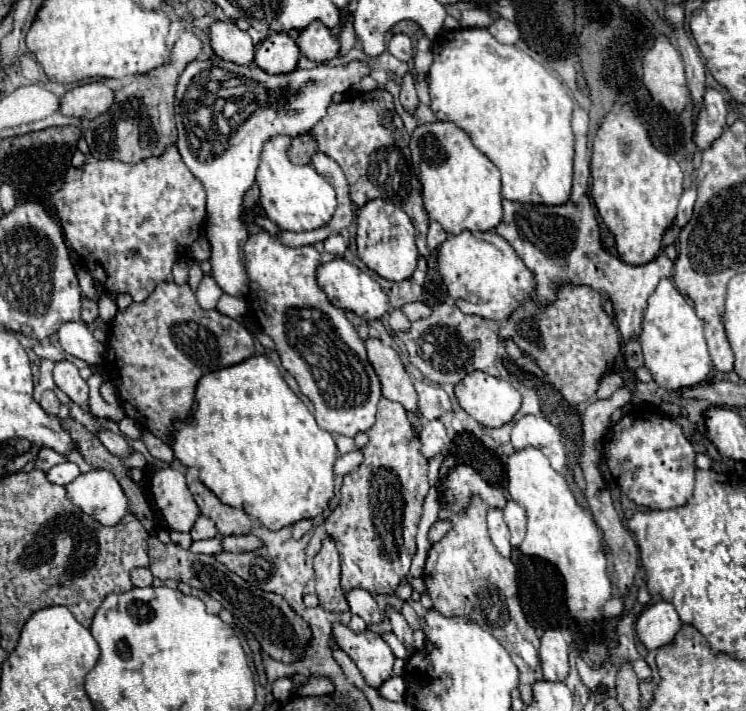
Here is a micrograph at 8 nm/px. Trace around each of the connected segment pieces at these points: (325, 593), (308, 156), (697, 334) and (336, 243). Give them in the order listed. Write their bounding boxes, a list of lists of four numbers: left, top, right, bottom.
[[314,538,348,614],[290,134,318,164],[640,278,712,392],[324,236,346,254]]

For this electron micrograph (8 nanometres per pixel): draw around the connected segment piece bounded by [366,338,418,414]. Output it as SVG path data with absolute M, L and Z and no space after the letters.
M378 338L366 340L366 352L382 382L382 396L392 402L400 402L408 412L418 414L416 390L412 386L412 378L404 372L400 356L390 346L384 346Z

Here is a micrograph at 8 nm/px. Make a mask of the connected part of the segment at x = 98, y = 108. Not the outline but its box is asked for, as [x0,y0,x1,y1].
[60,80,114,120]

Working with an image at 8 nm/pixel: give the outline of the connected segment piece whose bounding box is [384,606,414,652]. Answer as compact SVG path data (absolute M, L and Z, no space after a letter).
M388 606L384 610L384 614L386 614L386 618L392 624L392 632L408 646L408 652L414 652L414 648L412 648L412 628L406 624L404 616L396 608L392 608L392 606Z

